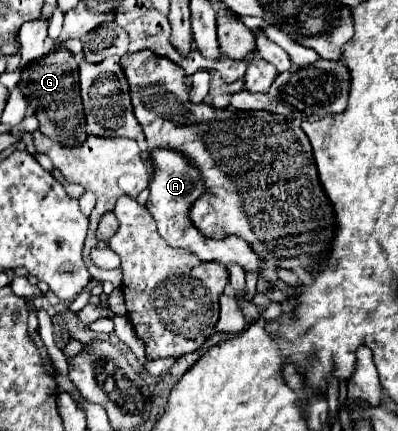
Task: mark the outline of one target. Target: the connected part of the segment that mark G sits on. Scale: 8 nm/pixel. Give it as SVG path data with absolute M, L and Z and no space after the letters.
M55 47L37 63L31 63L23 69L23 81L17 89L27 97L27 103L35 109L39 121L39 131L47 137L61 141L65 147L79 147L87 139L85 131L85 113L79 95L79 71L75 57L63 47Z

